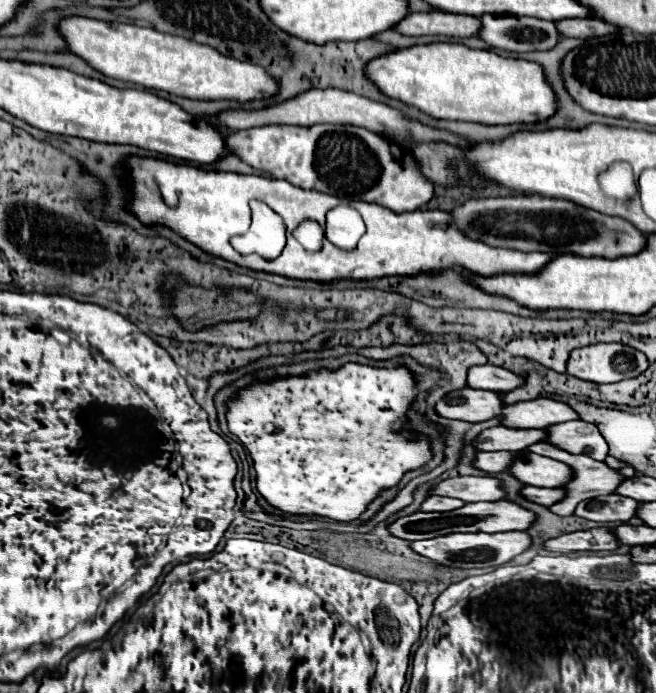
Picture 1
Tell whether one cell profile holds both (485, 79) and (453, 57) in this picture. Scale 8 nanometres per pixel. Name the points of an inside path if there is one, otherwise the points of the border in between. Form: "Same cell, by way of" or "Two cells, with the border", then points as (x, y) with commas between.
Same cell, by way of (464, 80)

